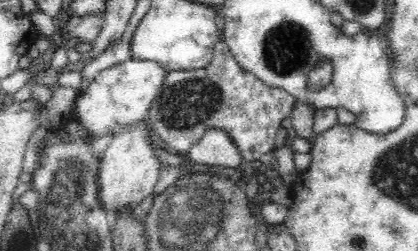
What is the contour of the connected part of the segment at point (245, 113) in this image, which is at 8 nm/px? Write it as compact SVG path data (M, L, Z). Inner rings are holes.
M222 37L215 45L215 54L211 64L194 71L169 71L164 84L150 106L148 123L155 139L171 154L187 154L190 149L203 137L210 128L222 129L240 150L245 161L258 161L264 153L274 152L276 149L276 131L280 129L283 119L291 115L296 105L296 98L285 89L266 85L238 65L227 43Z

